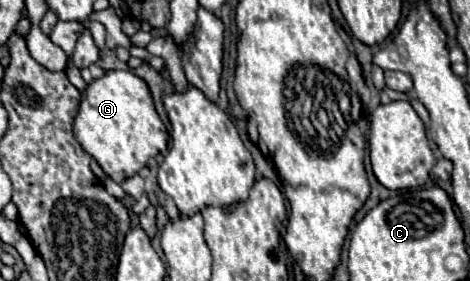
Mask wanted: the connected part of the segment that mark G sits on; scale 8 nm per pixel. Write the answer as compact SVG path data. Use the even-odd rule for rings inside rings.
M109 70L87 86L73 122L73 134L115 182L137 174L151 156L165 156L167 152L167 130L155 112L147 84L125 70Z

